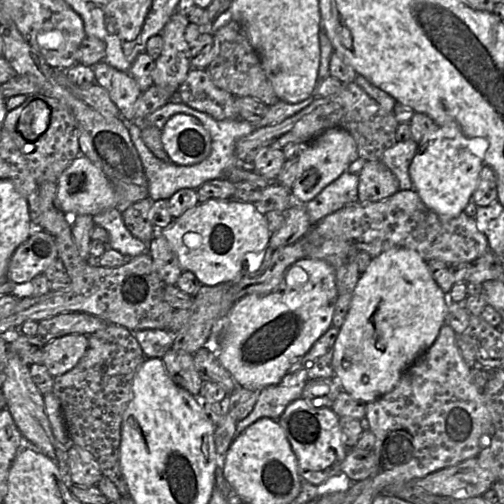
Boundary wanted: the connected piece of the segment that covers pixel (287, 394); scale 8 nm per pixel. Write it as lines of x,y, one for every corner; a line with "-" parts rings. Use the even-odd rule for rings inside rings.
299,369
292,374
285,374
278,384
261,389
252,411
236,423
234,437
260,418
277,420
292,401
302,398
308,380
306,371

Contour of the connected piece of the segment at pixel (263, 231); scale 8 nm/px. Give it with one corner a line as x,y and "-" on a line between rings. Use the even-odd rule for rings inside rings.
234,196
198,203
173,219
161,234
169,242
183,271
192,272
202,285
214,286
232,284
241,271
253,274
261,265
272,233
265,215
253,203

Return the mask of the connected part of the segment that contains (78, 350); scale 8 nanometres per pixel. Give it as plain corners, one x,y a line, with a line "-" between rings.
67,334
55,338
44,347
43,365
53,376
60,376
74,368
88,347
88,336

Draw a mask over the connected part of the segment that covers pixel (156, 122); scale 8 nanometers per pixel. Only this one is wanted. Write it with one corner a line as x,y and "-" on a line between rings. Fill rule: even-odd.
312,95
304,101
298,103
287,103
279,101
276,104
269,106
265,116
258,122
249,122
242,118
216,120
204,112
195,110
187,106
186,104
180,102
177,98
175,100
169,101
169,103
167,103
165,106
149,114
143,120
143,123
141,125
135,124
132,121
127,122
127,128
129,129
131,140
139,153
148,180
149,197
153,200
153,202
156,202
158,200
169,200
169,198
173,194
175,194
181,189
198,189
205,182
214,179
224,178
226,176
226,172
229,169
235,167
238,163
238,159
235,155
235,145
238,139
250,134
251,132
260,127
275,125
282,122
283,120
297,114
299,111
310,105
315,98
316,97
-
178,113
183,113
195,117
201,122
201,124
210,134
211,152
209,156
200,163
189,166
180,166
172,163
171,161
164,162
162,160
159,160
149,150
149,148
146,146
142,139
142,125
155,126
162,130
165,124
169,121
169,119
173,115

